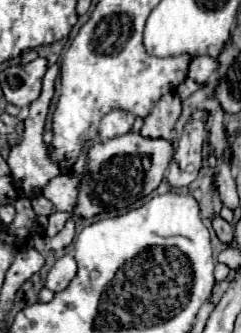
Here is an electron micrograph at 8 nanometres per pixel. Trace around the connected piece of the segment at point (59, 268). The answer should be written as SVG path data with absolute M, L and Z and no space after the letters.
M63 255L63 257L53 265L53 269L49 271L45 287L51 289L53 293L63 291L63 289L73 281L75 275L77 275L77 261L73 259L73 255Z

